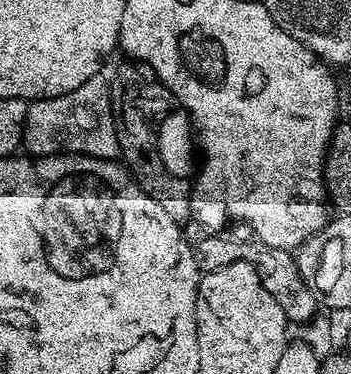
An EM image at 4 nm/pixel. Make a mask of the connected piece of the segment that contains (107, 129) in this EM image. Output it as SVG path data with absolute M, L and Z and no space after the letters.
M99 73L88 77L80 89L64 93L60 97L35 99L26 108L26 124L22 130L22 147L31 156L81 153L95 155L97 159L117 160L118 138L112 117L110 79Z

